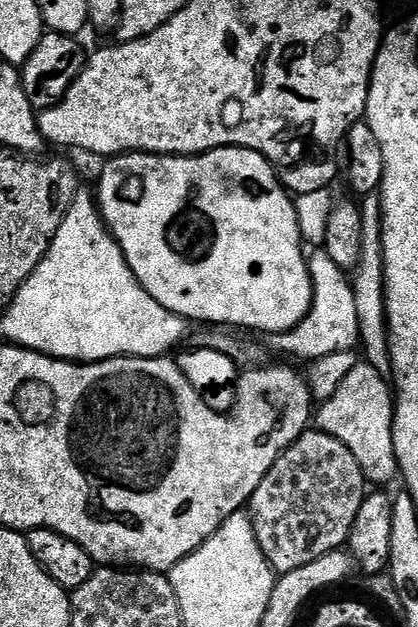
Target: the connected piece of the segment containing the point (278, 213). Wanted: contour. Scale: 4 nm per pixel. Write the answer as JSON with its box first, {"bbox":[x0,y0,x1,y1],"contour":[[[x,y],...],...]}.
{"bbox":[96,147,313,333],"contour":[[[218,147],[215,151],[205,151],[202,155],[149,155],[146,151],[127,151],[124,155],[115,155],[105,160],[106,168],[102,171],[102,176],[98,179],[98,191],[96,190],[96,202],[101,214],[102,220],[106,222],[106,228],[110,230],[114,240],[120,245],[120,249],[124,253],[124,257],[128,261],[128,265],[132,269],[132,273],[136,277],[136,281],[140,281],[140,285],[144,285],[144,289],[148,289],[148,293],[152,293],[152,297],[156,297],[156,301],[160,301],[160,305],[164,305],[164,309],[168,309],[172,313],[182,316],[187,321],[199,319],[202,323],[223,323],[223,328],[238,329],[234,327],[247,327],[250,331],[266,331],[265,333],[277,333],[287,331],[295,327],[300,320],[308,314],[310,306],[313,304],[313,281],[310,279],[310,265],[308,262],[307,252],[304,250],[302,234],[300,233],[300,225],[296,221],[296,209],[294,208],[294,199],[285,191],[283,180],[276,172],[275,164],[269,159],[264,158],[261,151],[253,151],[247,147]]]}

